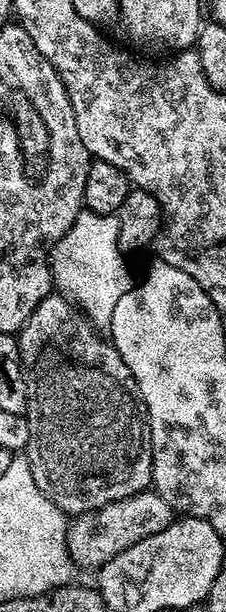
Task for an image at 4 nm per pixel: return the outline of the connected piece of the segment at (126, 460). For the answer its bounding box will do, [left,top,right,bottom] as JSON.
[17,295,153,515]

